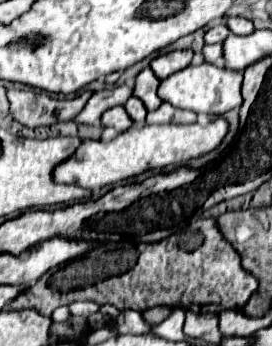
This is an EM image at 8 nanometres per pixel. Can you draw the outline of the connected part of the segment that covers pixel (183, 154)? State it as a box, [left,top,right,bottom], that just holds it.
[54,117,228,191]

